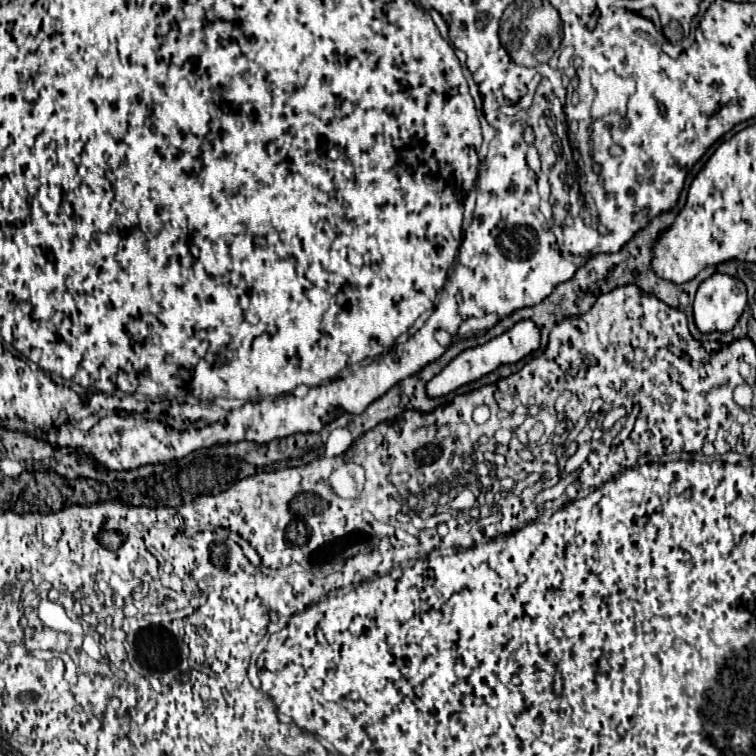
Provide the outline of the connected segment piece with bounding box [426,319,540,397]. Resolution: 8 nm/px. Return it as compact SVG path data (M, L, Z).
M524 319L524 321L518 321L510 331L502 333L500 337L494 337L490 339L488 343L484 345L478 345L478 347L472 347L472 349L466 349L462 351L456 359L452 359L452 363L448 363L448 367L444 367L440 371L440 375L436 375L436 379L432 379L428 385L426 385L426 391L430 397L440 397L440 395L448 395L452 393L454 389L470 383L470 381L476 381L480 379L482 375L494 371L496 367L500 365L506 365L506 363L516 363L520 359L524 359L526 355L530 355L532 351L536 351L540 347L540 331L538 327L530 321L530 319Z

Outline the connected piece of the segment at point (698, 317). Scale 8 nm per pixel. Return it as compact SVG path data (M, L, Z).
M714 273L700 283L694 297L694 323L702 333L730 331L746 305L746 287L740 279Z

